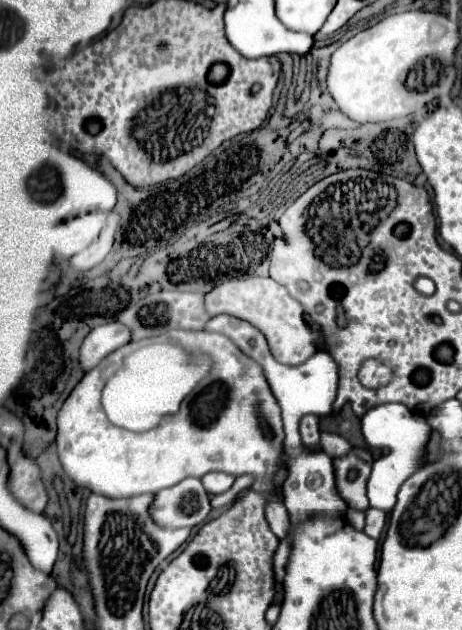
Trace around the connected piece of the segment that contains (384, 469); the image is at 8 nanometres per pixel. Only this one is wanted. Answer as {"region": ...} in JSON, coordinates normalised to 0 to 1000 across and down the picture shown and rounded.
{"region":[[[831,640],[831,643],[805,646],[784,662],[784,687],[801,710],[814,710],[827,716],[805,738],[805,754],[797,763],[801,805],[844,814],[848,805],[857,802],[857,786],[870,763],[879,763],[892,751],[900,751],[905,744],[922,738],[922,719],[926,719],[922,706],[931,703],[935,678],[913,659],[887,652],[870,640]]]}

